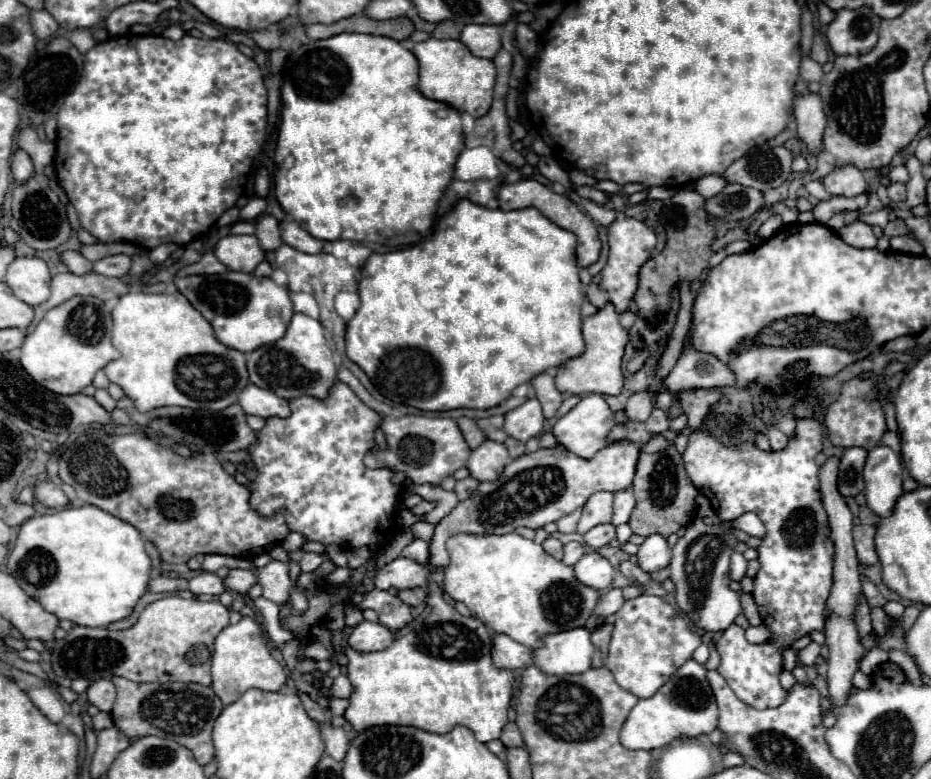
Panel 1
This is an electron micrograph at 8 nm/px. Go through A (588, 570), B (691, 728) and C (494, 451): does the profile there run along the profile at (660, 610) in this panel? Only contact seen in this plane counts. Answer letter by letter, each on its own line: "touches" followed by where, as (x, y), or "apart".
A: apart
B: touches (668, 678)
C: apart

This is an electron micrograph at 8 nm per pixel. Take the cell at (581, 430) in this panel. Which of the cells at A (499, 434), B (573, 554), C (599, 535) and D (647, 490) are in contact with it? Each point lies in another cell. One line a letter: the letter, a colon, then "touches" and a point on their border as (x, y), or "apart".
A: apart
B: apart
C: apart
D: apart

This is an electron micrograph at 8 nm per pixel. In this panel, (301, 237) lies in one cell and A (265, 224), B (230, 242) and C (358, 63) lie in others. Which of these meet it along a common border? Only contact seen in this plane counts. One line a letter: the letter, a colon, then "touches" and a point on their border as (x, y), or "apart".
A: touches (279, 232)
B: apart
C: touches (305, 228)

